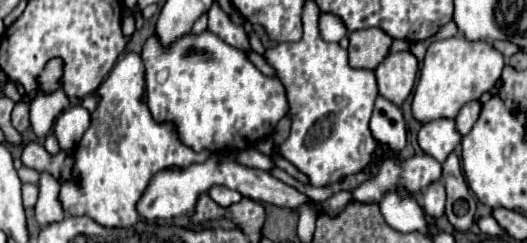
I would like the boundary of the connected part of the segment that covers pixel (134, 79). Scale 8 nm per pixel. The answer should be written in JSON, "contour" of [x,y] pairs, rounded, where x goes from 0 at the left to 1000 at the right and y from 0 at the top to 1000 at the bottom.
{"contour":[[[239,218],[194,333],[182,391],[190,399],[190,424],[171,465],[171,523],[140,613],[137,728],[114,761],[114,835],[125,885],[167,885],[194,934],[247,934],[262,909],[266,885],[258,844],[300,704],[380,671],[380,654],[391,654],[395,630],[368,630],[342,580],[330,506],[304,506],[288,481],[273,416],[273,259],[262,218]]]}

